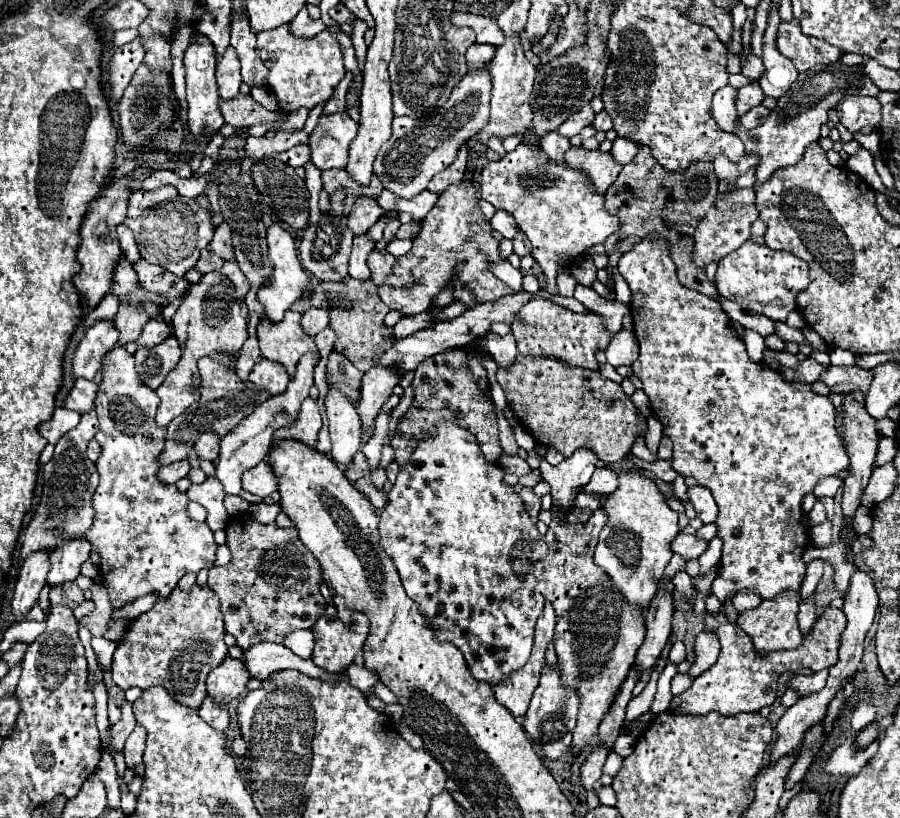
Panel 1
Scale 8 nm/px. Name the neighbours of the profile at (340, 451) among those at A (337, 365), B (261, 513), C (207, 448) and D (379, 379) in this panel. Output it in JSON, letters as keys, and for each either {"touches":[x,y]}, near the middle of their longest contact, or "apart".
{"A":{"touches":[343,394]},"B":"apart","C":"apart","D":{"touches":[358,416]}}

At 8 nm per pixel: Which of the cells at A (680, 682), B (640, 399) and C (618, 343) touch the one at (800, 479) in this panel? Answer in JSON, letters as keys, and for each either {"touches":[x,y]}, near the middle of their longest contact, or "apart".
{"A":"apart","B":{"touches":[648,400]},"C":{"touches":[638,346]}}

